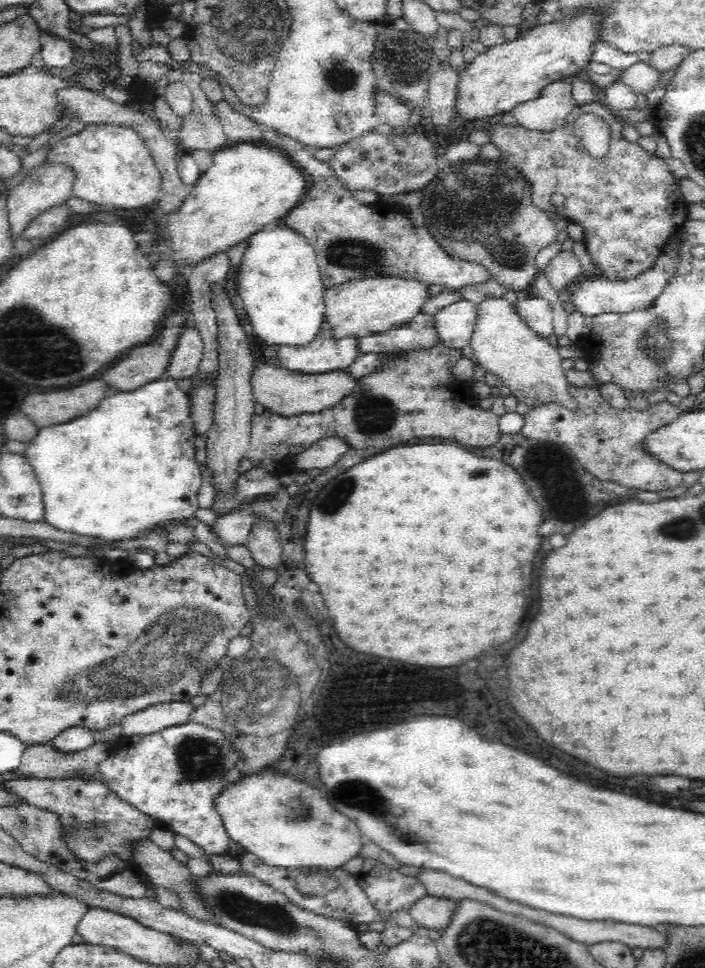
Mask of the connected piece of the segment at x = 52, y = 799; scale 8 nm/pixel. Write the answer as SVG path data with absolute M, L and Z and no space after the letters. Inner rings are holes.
M21 777L10 780L5 784L12 793L22 797L28 805L42 810L54 811L60 815L65 823L65 830L69 831L69 846L82 859L96 860L104 858L106 854L116 854L124 862L135 864L132 858L131 845L142 836L150 836L157 821L136 810L134 806L118 799L99 780L85 782L74 779L38 779Z

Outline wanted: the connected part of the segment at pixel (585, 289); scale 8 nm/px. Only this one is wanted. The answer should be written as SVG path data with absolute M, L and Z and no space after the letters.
M665 248L662 256L658 258L656 266L652 269L646 270L644 274L635 276L634 278L606 278L604 276L586 276L572 292L570 292L567 309L574 310L578 314L586 317L595 317L601 314L624 314L630 310L642 310L648 308L655 300L655 296L662 290L662 286L666 284L666 278L670 278L675 272L675 267L678 265L677 256L671 254L671 248Z

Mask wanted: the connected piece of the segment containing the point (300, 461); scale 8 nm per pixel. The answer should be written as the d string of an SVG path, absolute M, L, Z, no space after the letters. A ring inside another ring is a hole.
M327 438L292 454L292 467L296 470L332 467L350 448L336 438Z

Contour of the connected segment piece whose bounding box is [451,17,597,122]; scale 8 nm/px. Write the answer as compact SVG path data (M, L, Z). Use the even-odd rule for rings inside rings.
M588 17L577 20L558 18L550 25L539 24L521 32L513 42L487 47L486 52L476 55L459 71L451 117L472 122L510 113L523 102L538 98L539 92L550 82L570 78L587 66L590 48L596 41L591 35Z

